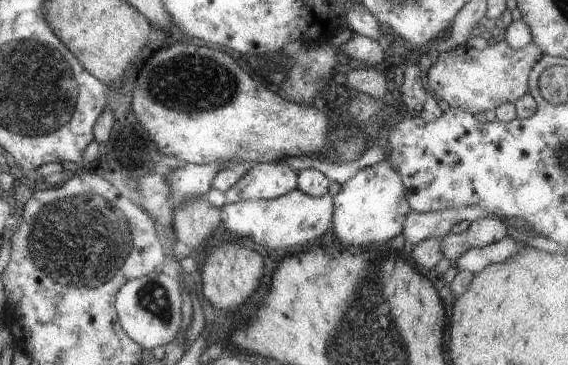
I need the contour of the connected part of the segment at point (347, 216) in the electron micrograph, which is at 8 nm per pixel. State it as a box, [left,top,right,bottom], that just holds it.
[331,161,409,247]

